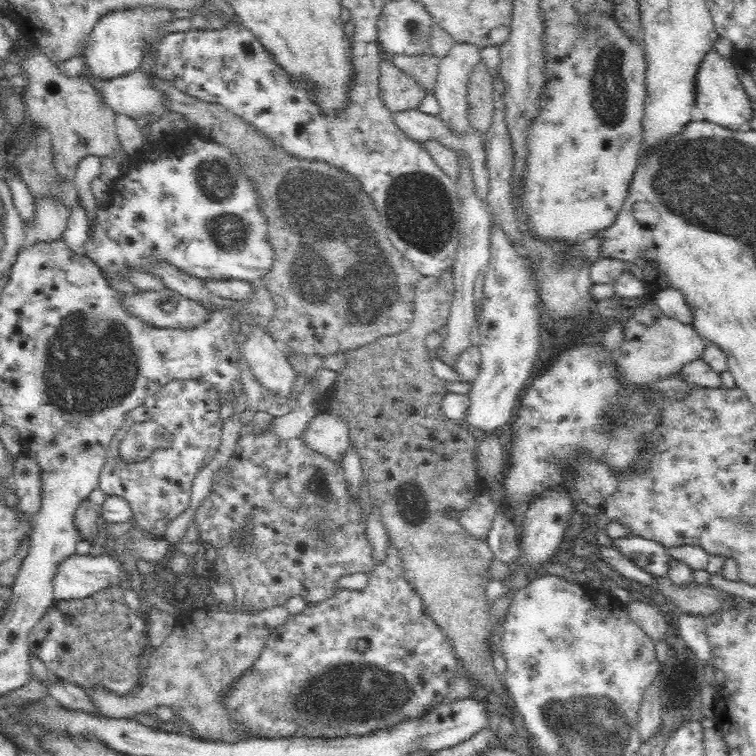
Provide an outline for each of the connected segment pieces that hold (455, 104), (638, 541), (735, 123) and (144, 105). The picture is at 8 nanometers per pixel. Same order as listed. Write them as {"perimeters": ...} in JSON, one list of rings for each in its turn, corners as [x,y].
{"perimeters":[[[[473,42],[454,43],[454,46],[447,52],[448,56],[442,60],[437,70],[437,81],[435,93],[433,94],[440,106],[440,112],[436,115],[448,127],[450,133],[465,137],[470,130],[469,106],[468,106],[468,85],[474,67],[481,62],[480,54],[482,48]]],[[[639,535],[612,538],[612,547],[653,576],[666,575],[666,560],[669,558],[664,547],[658,542]]],[[[716,47],[710,48],[695,72],[694,102],[704,113],[706,121],[728,128],[748,129],[746,122],[754,113],[749,96],[736,76],[738,63],[735,61],[735,58],[722,56]]],[[[80,58],[83,64],[78,72],[80,77],[88,81],[102,98],[115,108],[118,113],[124,113],[133,117],[142,114],[163,114],[162,95],[150,87],[150,77],[141,72],[140,68],[126,76],[116,78],[98,78],[88,67],[85,58]]]]}

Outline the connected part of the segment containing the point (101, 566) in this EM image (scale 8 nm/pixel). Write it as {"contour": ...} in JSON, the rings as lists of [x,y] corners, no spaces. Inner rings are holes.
{"contour":[[[75,552],[58,562],[50,584],[54,599],[84,598],[110,582],[117,583],[125,572],[109,555],[80,555]]]}

